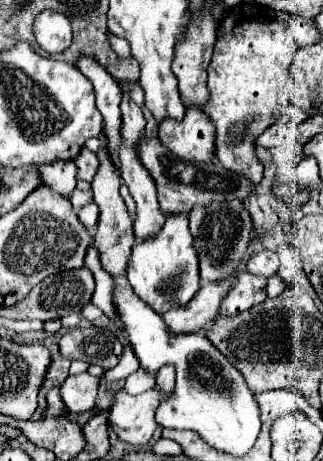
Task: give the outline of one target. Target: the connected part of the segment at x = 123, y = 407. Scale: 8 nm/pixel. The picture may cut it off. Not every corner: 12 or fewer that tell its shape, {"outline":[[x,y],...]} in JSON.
{"outline":[[173,365],[137,397],[123,389],[109,425],[129,445],[145,445],[157,429],[155,411],[175,383]]}

